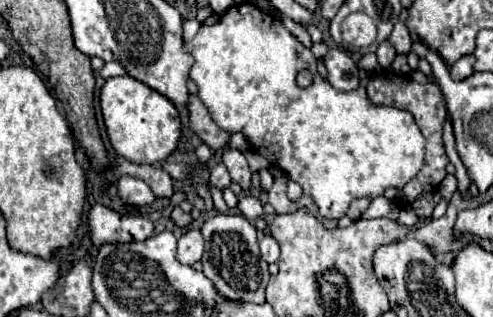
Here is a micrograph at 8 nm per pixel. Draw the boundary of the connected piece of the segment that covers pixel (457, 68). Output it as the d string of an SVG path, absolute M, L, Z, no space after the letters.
M472 54L462 56L458 62L454 62L454 64L450 66L450 74L452 74L454 80L464 80L464 78L472 76L472 72L474 72L472 66L474 66L474 56L472 56Z

